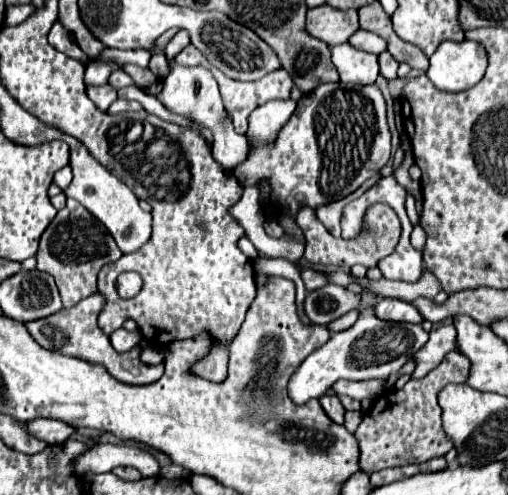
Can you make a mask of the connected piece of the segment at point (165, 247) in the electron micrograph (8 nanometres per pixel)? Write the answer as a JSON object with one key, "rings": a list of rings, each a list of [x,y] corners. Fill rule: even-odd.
{"rings":[[[179,127],[177,139],[179,139],[179,145],[183,145],[183,153],[187,153],[187,161],[191,161],[191,181],[187,181],[187,193],[183,193],[179,201],[155,201],[155,197],[151,195],[147,197],[147,201],[153,207],[153,235],[149,243],[145,243],[139,251],[123,255],[119,261],[105,265],[101,269],[99,291],[105,297],[105,305],[99,313],[99,327],[105,331],[105,335],[109,335],[115,329],[123,327],[127,319],[133,319],[139,325],[139,331],[143,333],[145,343],[155,349],[165,349],[171,339],[191,339],[201,333],[207,333],[213,339],[211,349],[201,361],[191,365],[191,373],[205,377],[207,381],[221,383],[227,379],[227,357],[229,357],[227,347],[239,333],[241,323],[245,321],[245,313],[257,293],[253,265],[237,247],[245,231],[229,213],[229,209],[241,199],[243,187],[239,185],[235,177],[227,177],[223,173],[223,167],[211,157],[207,143],[197,129]],[[125,271],[137,271],[143,277],[141,293],[131,299],[121,299],[115,289],[115,281],[119,273],[125,273]]]}

